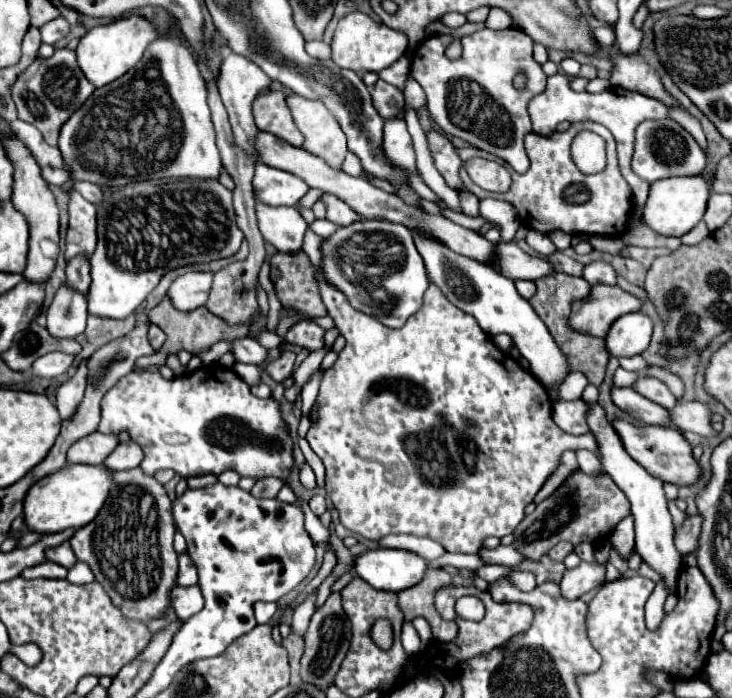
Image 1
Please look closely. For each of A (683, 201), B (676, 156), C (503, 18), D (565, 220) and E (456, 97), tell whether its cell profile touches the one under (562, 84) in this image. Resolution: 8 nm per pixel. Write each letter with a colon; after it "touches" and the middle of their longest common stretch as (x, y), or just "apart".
A: touches (646, 199)
B: touches (634, 145)
C: apart
D: touches (616, 153)
E: touches (530, 101)

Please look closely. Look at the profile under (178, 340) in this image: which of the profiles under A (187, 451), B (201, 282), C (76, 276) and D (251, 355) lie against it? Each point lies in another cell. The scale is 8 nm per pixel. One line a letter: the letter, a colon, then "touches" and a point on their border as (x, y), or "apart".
A: touches (146, 368)
B: touches (182, 309)
C: apart
D: touches (239, 337)

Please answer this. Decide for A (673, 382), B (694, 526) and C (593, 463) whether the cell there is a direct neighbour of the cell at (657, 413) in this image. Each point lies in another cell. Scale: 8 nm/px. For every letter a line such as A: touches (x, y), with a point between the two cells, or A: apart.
A: apart
B: apart
C: apart

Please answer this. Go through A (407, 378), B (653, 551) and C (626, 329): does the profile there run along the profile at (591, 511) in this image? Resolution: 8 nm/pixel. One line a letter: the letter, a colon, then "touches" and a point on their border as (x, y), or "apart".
A: touches (517, 524)
B: touches (619, 489)
C: apart

